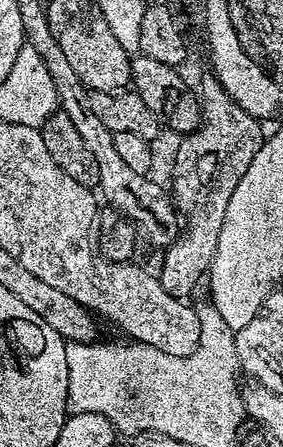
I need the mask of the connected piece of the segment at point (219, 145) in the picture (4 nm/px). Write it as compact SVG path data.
M212 73L203 77L200 97L203 122L195 132L179 140L170 186L175 208L190 227L185 226L177 242L167 246L162 271L158 273L164 289L183 299L189 298L202 275L211 268L229 200L266 138L261 121L236 104Z

